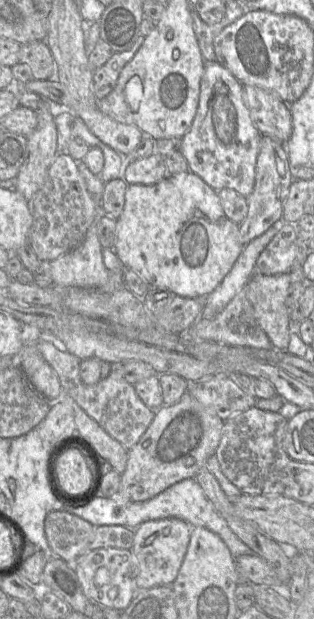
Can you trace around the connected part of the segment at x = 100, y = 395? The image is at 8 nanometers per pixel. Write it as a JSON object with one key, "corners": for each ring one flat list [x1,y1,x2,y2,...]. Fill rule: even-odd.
{"corners":[[38,339,34,345,57,374,63,392,69,395,101,428,126,449,131,449,139,441,151,424,156,410,150,409,142,402,134,386,122,377,119,365,113,367,108,377,96,384,87,385,80,378,82,361,80,358,69,352,62,352,52,343,41,339]]}

